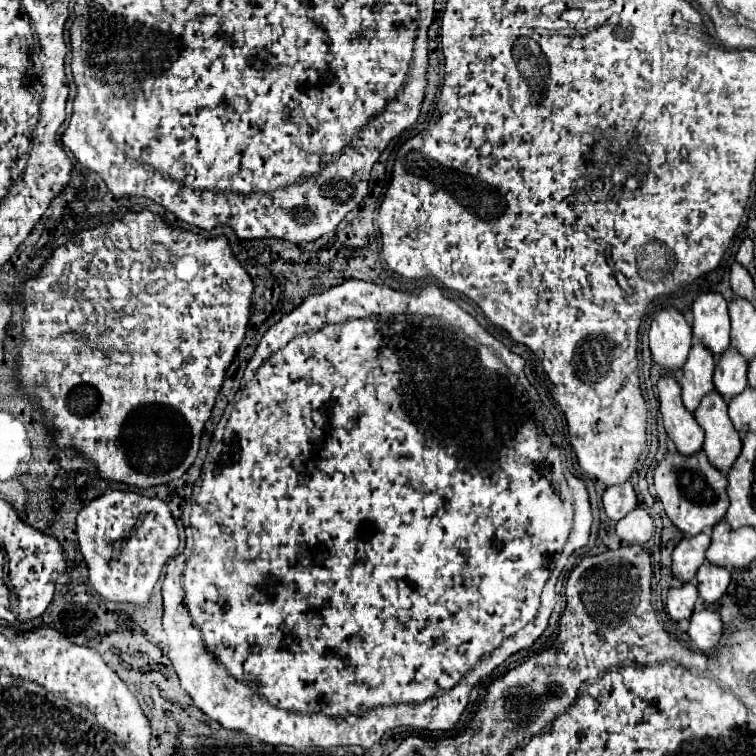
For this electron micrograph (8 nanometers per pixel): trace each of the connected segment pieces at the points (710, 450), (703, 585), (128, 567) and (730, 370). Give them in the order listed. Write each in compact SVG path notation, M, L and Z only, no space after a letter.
M712 390L702 398L700 406L694 412L698 424L706 432L704 452L712 466L720 468L720 472L728 472L740 454L740 434L736 432L732 420L728 418L728 402Z
M704 562L696 574L696 586L700 592L700 598L704 602L716 602L730 584L730 572L722 566L714 566L710 562Z
M108 490L100 498L92 500L82 508L82 512L76 518L76 532L78 532L78 544L80 552L84 554L88 572L90 572L90 584L92 588L106 600L114 602L132 602L132 604L144 604L148 602L160 572L164 564L174 558L178 550L178 528L174 524L174 518L170 514L168 504L156 497L147 497L133 491Z
M730 346L726 352L722 352L716 358L716 372L714 372L716 390L726 400L730 400L748 386L746 372L748 372L748 362L736 348Z

